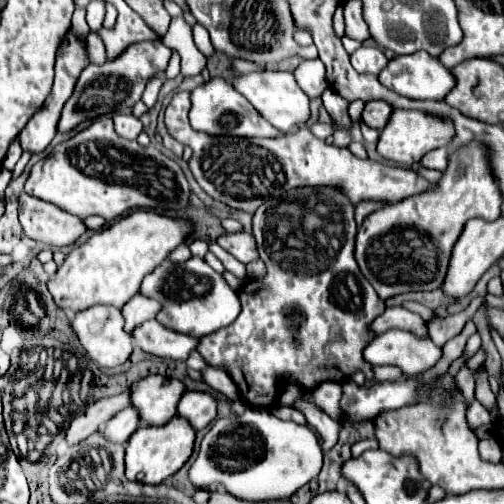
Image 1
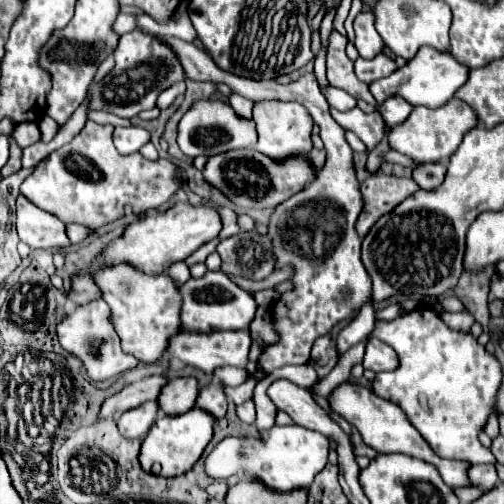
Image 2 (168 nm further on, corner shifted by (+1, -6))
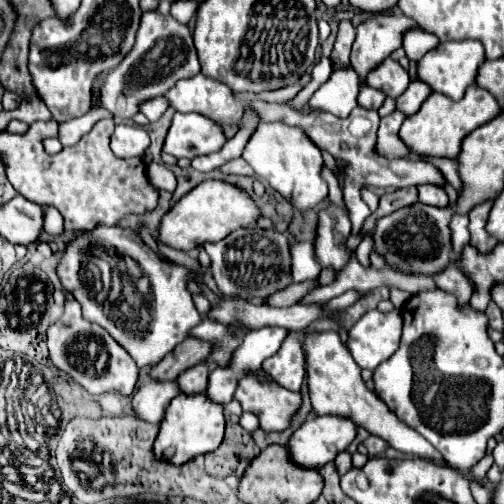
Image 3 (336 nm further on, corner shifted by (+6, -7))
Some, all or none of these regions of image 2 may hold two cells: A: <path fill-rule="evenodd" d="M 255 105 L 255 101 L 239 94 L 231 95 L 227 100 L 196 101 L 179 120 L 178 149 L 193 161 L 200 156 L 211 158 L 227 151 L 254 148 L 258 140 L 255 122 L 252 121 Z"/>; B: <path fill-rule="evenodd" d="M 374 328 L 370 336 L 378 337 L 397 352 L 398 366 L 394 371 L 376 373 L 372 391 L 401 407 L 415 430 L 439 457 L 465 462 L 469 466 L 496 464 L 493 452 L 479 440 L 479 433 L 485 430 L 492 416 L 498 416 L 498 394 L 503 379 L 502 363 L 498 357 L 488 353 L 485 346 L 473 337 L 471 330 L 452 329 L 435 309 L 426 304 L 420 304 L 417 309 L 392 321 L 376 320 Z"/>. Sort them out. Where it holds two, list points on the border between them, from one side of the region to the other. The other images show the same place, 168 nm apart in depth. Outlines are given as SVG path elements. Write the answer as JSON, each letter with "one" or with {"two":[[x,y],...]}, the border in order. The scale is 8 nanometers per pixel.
{"A":{"two":[[227,100],[229,106],[237,114],[251,120]]},"B":"one"}

